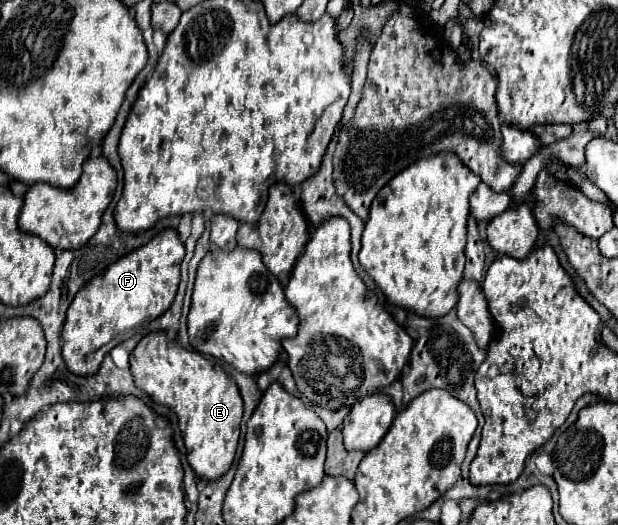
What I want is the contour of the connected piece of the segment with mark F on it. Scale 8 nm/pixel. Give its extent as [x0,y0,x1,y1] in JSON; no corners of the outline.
[62,229,184,375]

